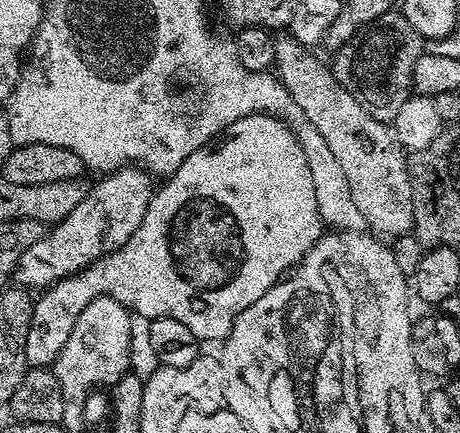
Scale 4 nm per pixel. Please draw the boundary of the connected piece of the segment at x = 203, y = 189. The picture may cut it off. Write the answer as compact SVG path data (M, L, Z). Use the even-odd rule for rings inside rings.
M251 114L238 120L233 126L228 127L223 136L217 137L208 145L198 148L193 154L186 156L184 163L165 182L168 183L161 190L159 187L153 193L146 216L142 216L142 224L138 224L134 236L130 236L130 240L126 240L126 244L122 244L122 248L115 250L113 254L108 254L105 258L99 258L96 263L87 266L79 274L71 274L68 278L47 287L41 293L44 295L35 299L30 320L30 332L26 332L26 360L29 367L51 367L62 352L62 348L74 328L74 320L80 315L82 308L86 308L86 304L90 304L90 300L101 296L118 300L132 314L141 314L149 319L179 320L181 324L186 324L186 328L190 328L190 332L194 332L194 336L199 338L201 343L208 344L208 342L216 341L219 343L228 337L230 328L238 315L246 308L250 308L250 304L254 304L254 300L258 300L258 296L262 296L271 286L275 286L277 282L281 281L282 275L300 263L305 254L310 252L310 248L322 236L318 196L314 196L314 176L310 172L306 152L300 146L296 131L270 114Z

